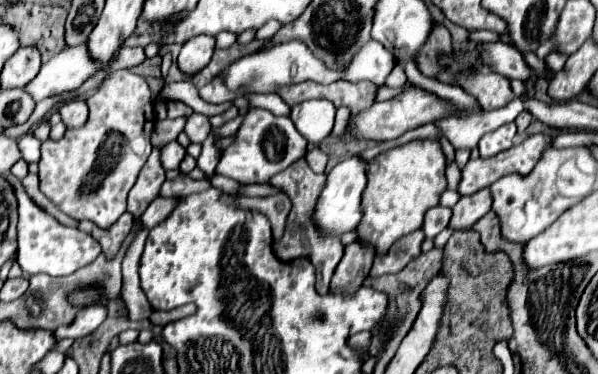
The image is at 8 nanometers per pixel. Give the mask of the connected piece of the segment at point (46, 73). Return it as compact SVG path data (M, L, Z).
M77 46L77 48L65 48L57 56L53 56L49 62L45 62L39 70L39 74L25 86L27 94L35 102L41 102L43 98L57 96L63 92L77 90L85 80L95 76L97 72L107 70L117 54L109 62L97 62L89 56L87 46Z

